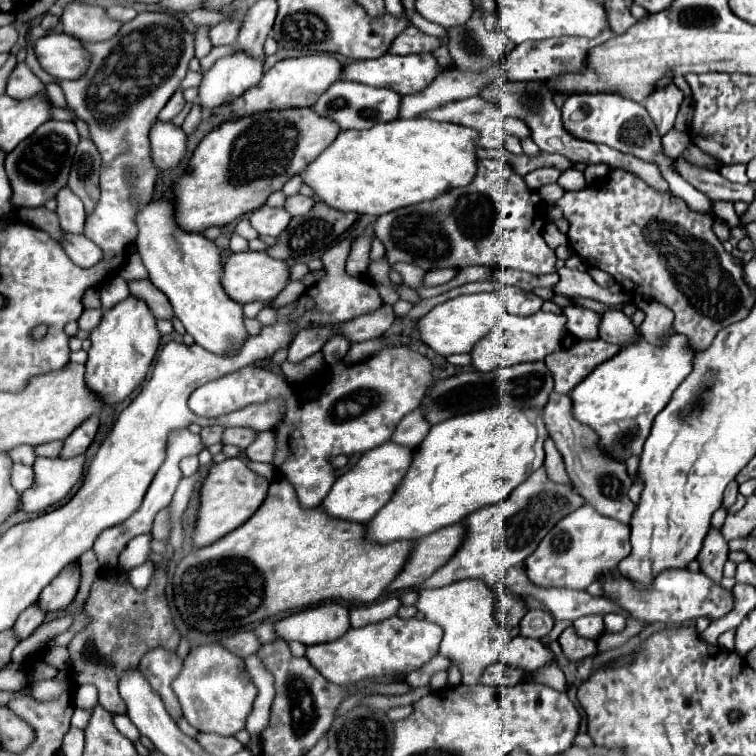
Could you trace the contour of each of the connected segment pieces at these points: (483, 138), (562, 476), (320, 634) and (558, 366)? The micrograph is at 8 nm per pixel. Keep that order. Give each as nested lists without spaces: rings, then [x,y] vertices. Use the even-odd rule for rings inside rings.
[[[480,96],[464,98],[460,102],[448,102],[448,106],[442,106],[442,110],[432,110],[432,114],[420,116],[440,122],[454,122],[476,130],[476,146],[480,148],[502,148],[508,134],[502,126],[504,114],[494,104],[484,102]]]
[[[546,440],[546,454],[548,454],[548,456],[546,456],[544,466],[546,466],[548,476],[550,476],[552,480],[560,482],[560,484],[570,484],[570,478],[566,476],[564,460],[562,460],[562,456],[560,456],[560,452],[556,450],[556,446],[554,446],[552,440]]]
[[[326,602],[324,606],[300,610],[274,622],[274,632],[280,640],[296,640],[304,646],[332,642],[340,638],[348,628],[348,608],[340,602]]]
[[[578,340],[574,346],[554,352],[546,358],[548,370],[554,376],[554,390],[570,394],[578,382],[582,382],[598,364],[610,360],[622,346],[612,346],[596,340]]]

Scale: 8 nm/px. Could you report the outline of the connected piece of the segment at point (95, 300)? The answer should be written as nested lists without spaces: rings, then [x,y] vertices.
[[[88,288],[84,292],[84,308],[100,308],[100,296],[98,296],[98,288]]]

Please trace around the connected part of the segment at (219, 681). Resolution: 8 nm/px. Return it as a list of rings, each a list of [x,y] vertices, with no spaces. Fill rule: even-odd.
[[[220,644],[192,648],[184,658],[180,674],[172,682],[172,690],[178,696],[184,718],[196,730],[220,736],[234,736],[236,732],[244,730],[256,698],[256,686],[250,680],[244,660],[224,650]]]

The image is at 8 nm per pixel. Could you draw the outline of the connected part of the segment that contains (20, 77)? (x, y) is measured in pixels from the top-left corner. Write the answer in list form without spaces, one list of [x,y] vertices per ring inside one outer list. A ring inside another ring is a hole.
[[[24,62],[16,64],[16,68],[8,76],[6,94],[16,100],[26,100],[38,94],[40,90],[44,90],[44,84],[40,82],[40,78]]]

